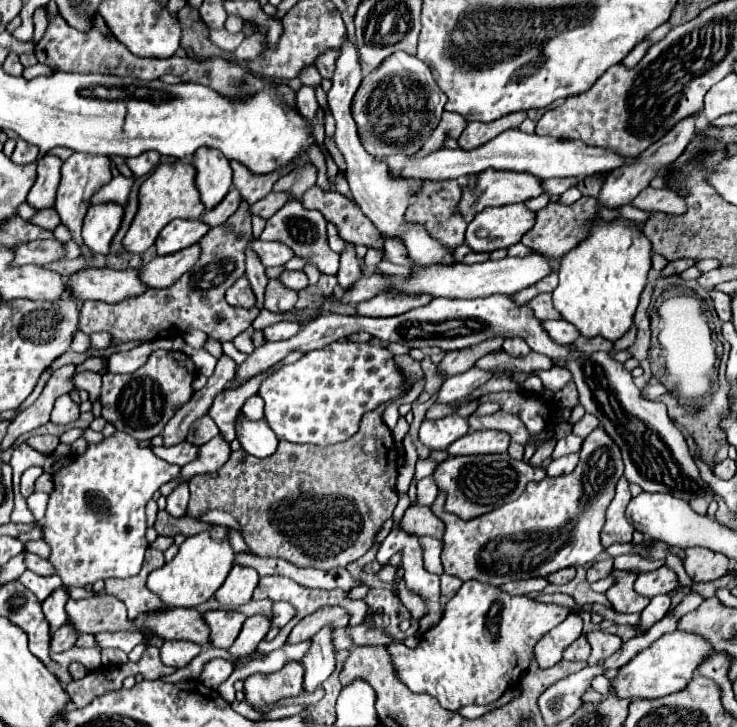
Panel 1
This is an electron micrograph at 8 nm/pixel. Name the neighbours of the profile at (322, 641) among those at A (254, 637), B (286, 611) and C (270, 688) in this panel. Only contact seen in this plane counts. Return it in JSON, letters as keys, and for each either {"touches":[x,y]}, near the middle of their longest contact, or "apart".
{"A":"apart","B":"apart","C":{"touches":[302,677]}}

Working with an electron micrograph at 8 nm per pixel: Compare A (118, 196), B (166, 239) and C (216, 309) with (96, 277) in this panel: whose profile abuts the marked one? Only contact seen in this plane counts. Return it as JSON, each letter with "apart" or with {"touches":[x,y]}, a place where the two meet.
{"A":"apart","B":"apart","C":{"touches":[118,301]}}

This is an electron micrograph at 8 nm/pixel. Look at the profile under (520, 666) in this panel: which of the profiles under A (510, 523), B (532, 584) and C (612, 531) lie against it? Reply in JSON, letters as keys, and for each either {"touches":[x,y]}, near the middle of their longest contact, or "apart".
{"A":{"touches":[482,582]},"B":{"touches":[511,593]},"C":"apart"}

